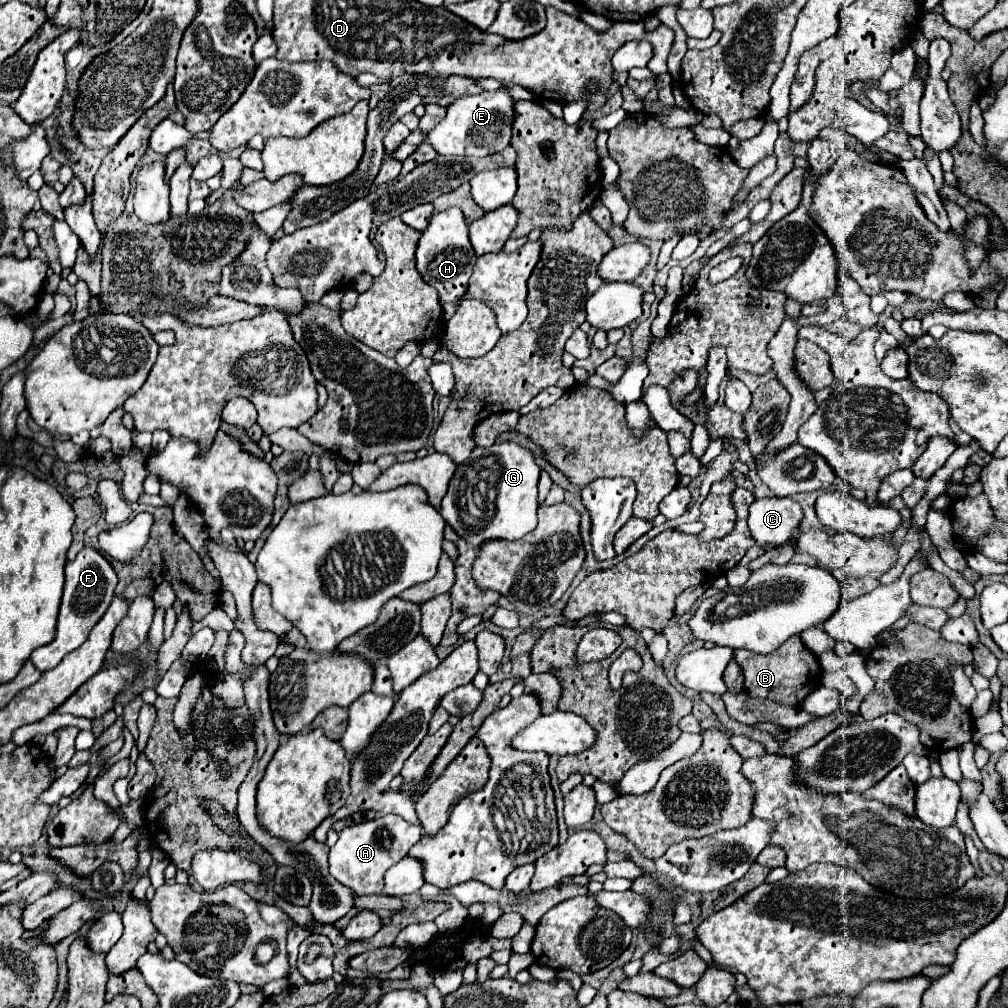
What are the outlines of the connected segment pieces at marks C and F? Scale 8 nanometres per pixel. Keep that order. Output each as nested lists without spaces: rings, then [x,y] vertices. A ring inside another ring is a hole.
[[[789,497],[755,499],[749,507],[749,529],[759,547],[779,547],[789,543],[791,531],[801,519],[801,507]]]
[[[83,547],[79,555],[65,565],[65,589],[57,621],[57,635],[49,645],[43,645],[31,653],[31,661],[39,671],[49,671],[55,667],[67,653],[77,649],[89,635],[89,631],[99,623],[107,607],[115,597],[115,587],[119,579],[111,563],[93,547]]]

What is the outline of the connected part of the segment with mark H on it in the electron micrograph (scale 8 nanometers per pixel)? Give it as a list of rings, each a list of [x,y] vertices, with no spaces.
[[[449,207],[447,211],[433,213],[429,227],[421,233],[415,257],[417,257],[417,271],[421,273],[425,283],[437,289],[439,301],[441,303],[457,301],[465,293],[471,269],[477,261],[475,251],[469,243],[465,215],[457,207]]]

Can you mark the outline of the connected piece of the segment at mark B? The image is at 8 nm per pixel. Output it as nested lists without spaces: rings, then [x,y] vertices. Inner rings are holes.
[[[791,637],[775,653],[759,655],[747,649],[735,649],[735,661],[745,675],[745,695],[753,699],[769,699],[779,705],[797,707],[821,681],[821,669],[817,657],[803,645],[801,637]]]

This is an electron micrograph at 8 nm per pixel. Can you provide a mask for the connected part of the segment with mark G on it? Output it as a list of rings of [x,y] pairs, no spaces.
[[[497,441],[491,447],[475,447],[467,463],[461,463],[451,479],[449,491],[441,503],[443,519],[455,533],[479,547],[487,539],[517,541],[537,525],[539,507],[539,465],[533,451],[517,441]]]

